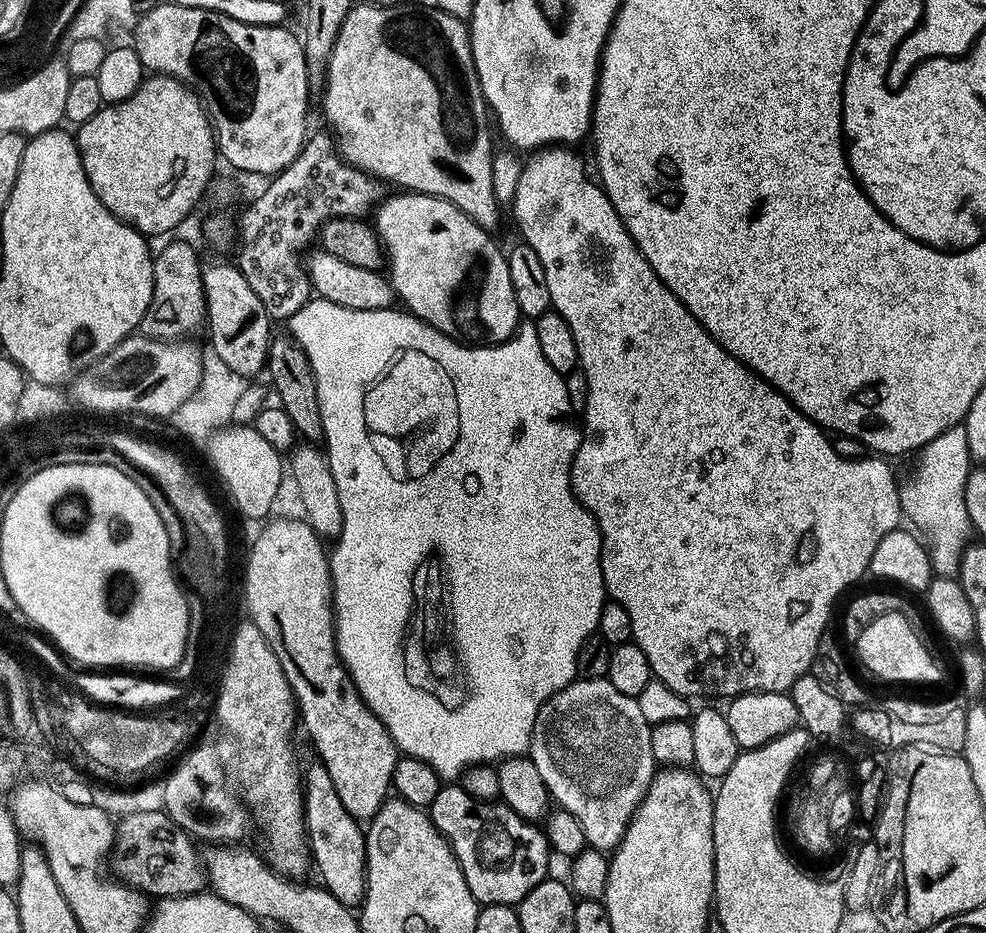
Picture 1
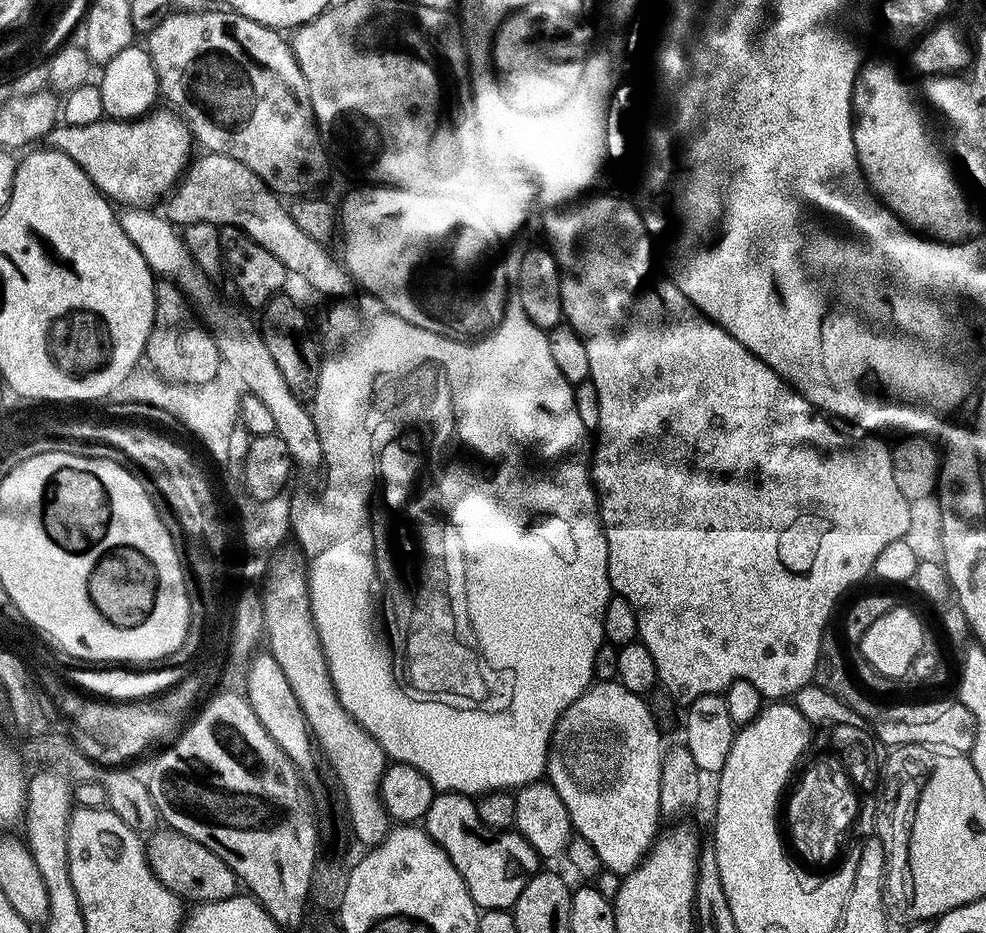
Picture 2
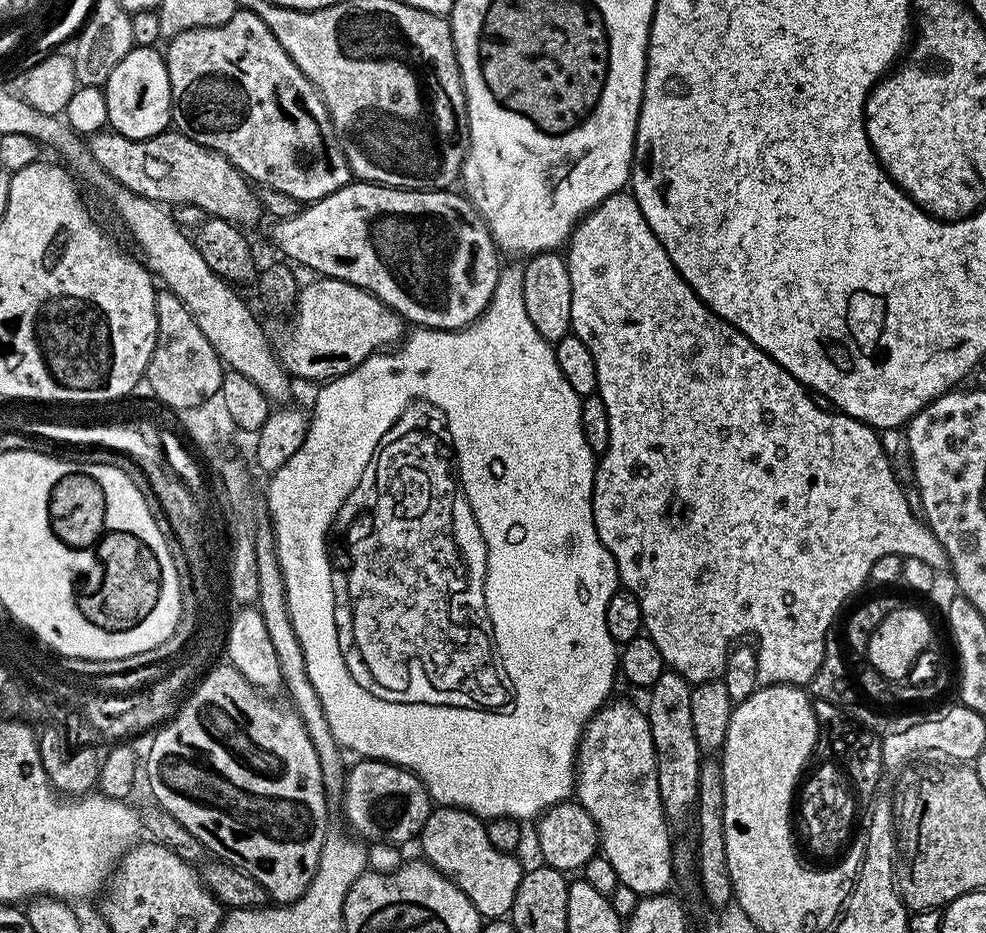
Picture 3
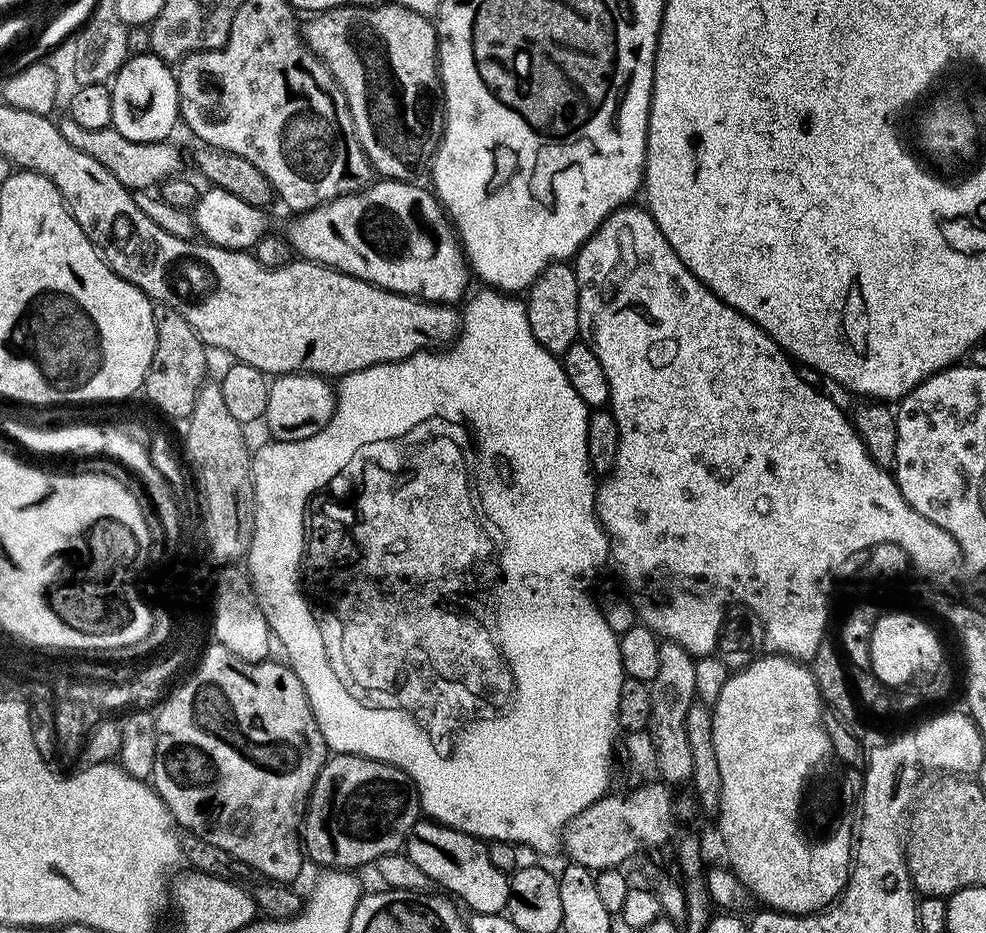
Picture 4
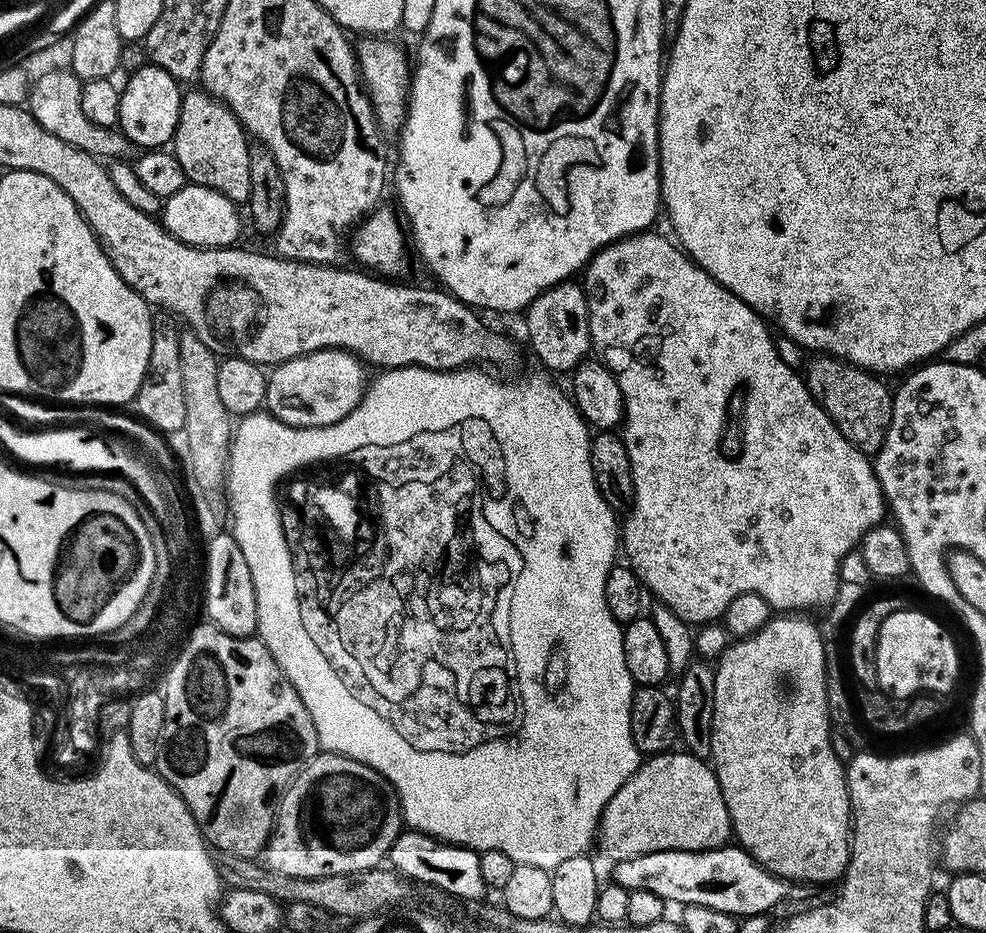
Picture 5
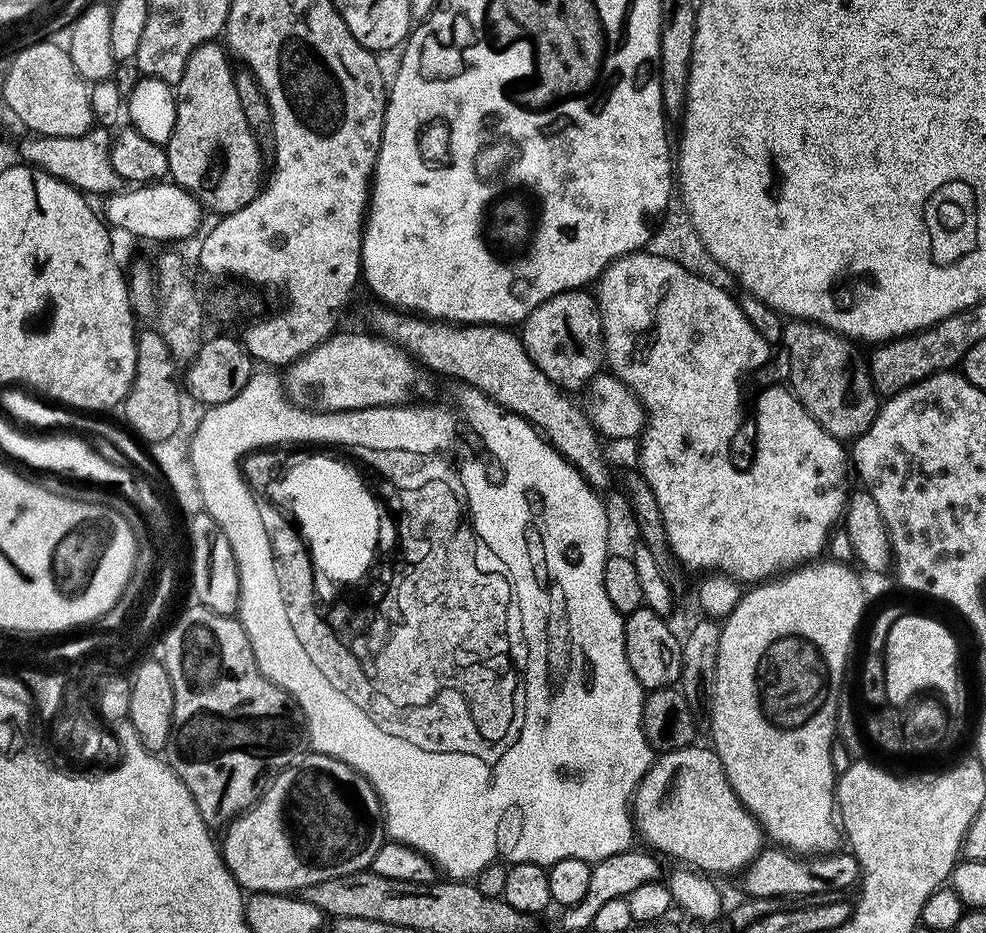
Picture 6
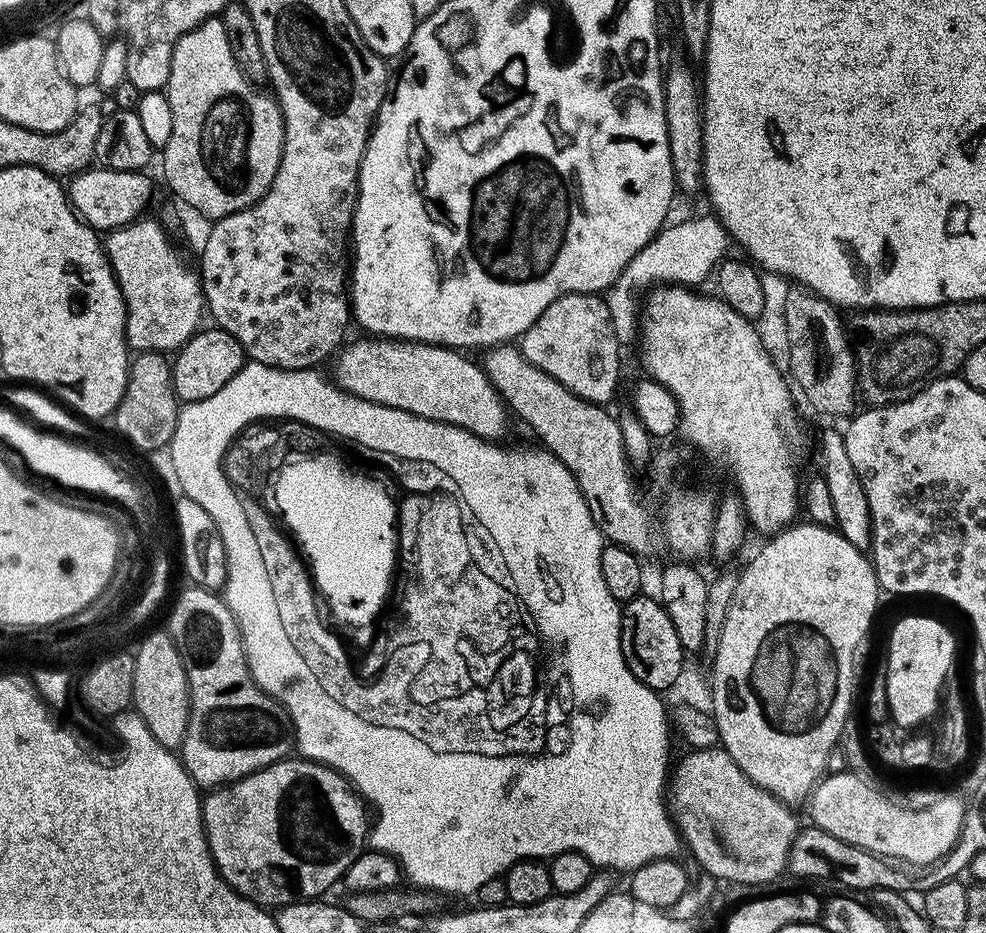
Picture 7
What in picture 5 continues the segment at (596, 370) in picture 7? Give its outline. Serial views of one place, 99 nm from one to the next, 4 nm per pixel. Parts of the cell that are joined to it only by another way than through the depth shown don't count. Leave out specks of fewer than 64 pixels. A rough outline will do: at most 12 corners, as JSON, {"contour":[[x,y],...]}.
{"contour":[[547,288],[526,310],[528,340],[556,372],[593,351],[588,293]]}

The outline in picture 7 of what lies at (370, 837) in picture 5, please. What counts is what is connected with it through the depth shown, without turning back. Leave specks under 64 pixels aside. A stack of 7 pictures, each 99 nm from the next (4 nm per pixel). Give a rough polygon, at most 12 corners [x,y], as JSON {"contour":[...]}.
{"contour":[[285,758],[203,797],[216,870],[261,906],[366,850],[352,782]]}

